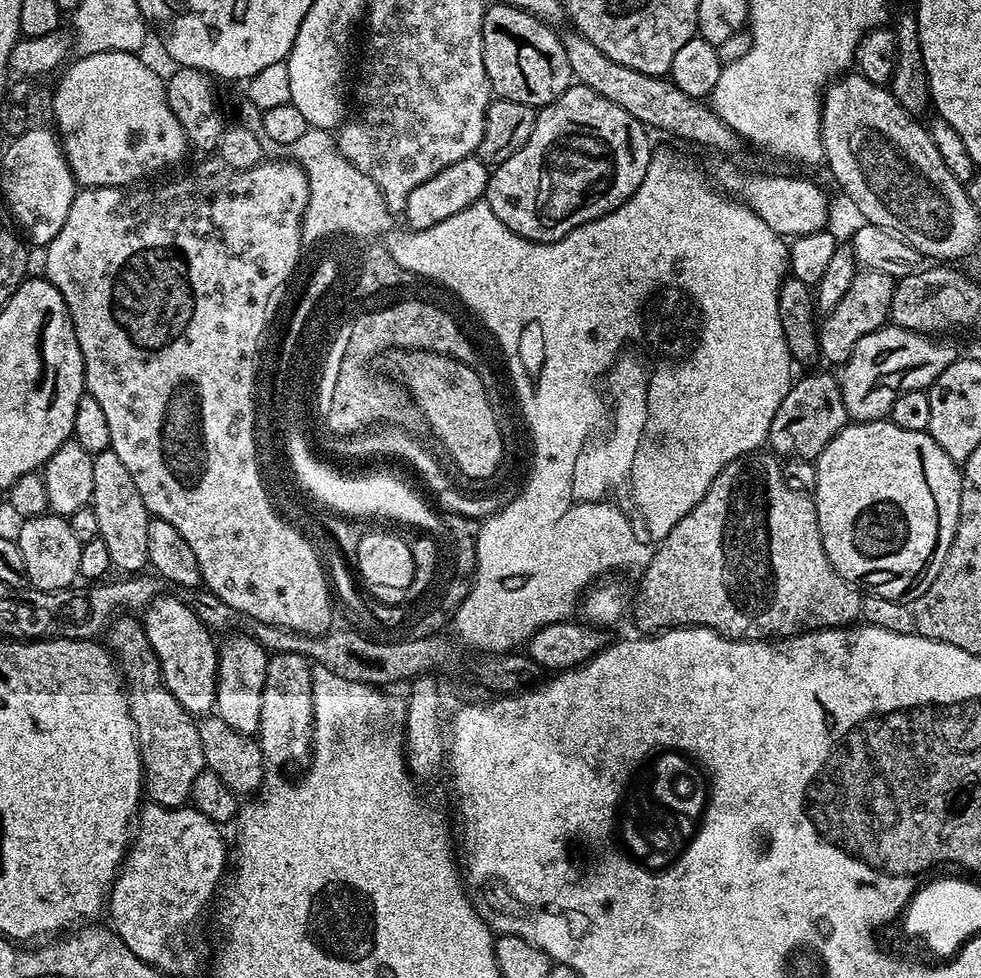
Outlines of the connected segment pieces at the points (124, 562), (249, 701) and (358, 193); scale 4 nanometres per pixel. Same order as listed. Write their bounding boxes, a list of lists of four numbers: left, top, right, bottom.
[[91,450,150,570],[215,635,269,736],[259,127,394,243]]

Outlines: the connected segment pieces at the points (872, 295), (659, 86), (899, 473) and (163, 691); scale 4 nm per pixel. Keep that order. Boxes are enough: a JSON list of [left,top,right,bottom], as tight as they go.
[[819,271,896,366],[561,30,744,152],[814,418,962,601],[106,615,205,808]]

